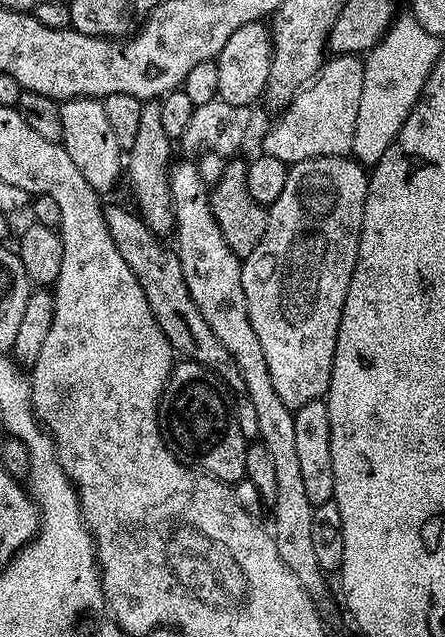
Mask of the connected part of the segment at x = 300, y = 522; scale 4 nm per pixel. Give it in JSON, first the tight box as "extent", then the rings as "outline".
{"extent":[169,161,327,600],"outline":[[[172,161],[169,171],[169,192],[175,213],[173,246],[181,260],[181,272],[185,272],[185,284],[189,284],[193,304],[201,308],[201,316],[205,316],[209,328],[213,328],[213,336],[217,336],[217,340],[225,344],[233,360],[237,360],[237,368],[241,368],[245,396],[257,411],[258,441],[263,442],[273,456],[277,476],[273,537],[277,552],[281,560],[285,560],[289,572],[293,572],[293,576],[301,580],[311,597],[322,600],[327,594],[327,582],[323,579],[326,578],[325,572],[317,564],[313,548],[315,507],[309,504],[309,496],[305,493],[305,483],[301,477],[293,424],[295,411],[288,408],[285,400],[277,396],[277,388],[273,388],[273,376],[269,376],[269,364],[265,364],[261,340],[257,340],[257,332],[253,332],[253,324],[249,320],[245,288],[241,284],[242,261],[235,255],[233,248],[225,244],[225,236],[221,236],[221,228],[217,228],[217,220],[213,220],[209,185],[201,178],[197,161],[187,161],[190,162]]]}

